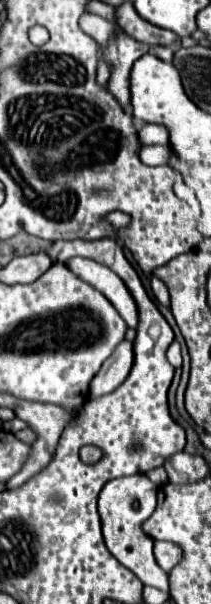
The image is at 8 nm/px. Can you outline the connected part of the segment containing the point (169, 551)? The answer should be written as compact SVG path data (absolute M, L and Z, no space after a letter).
M155 541L155 559L167 573L183 559L183 549L171 541Z

